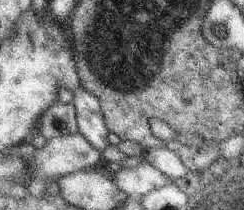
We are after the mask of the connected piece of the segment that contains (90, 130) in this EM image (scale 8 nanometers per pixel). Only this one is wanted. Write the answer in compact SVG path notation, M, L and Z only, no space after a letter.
M79 85L73 94L78 131L84 134L97 150L102 151L114 138L105 126L100 100L83 88L83 85Z

